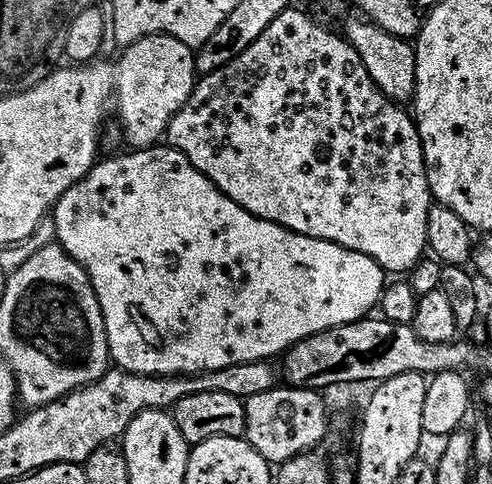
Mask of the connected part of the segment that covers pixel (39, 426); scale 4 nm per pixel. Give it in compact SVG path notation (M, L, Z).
M252 362L249 366L232 366L229 370L219 370L213 374L203 376L177 376L175 378L146 378L143 374L126 374L119 368L109 369L103 378L97 378L95 382L85 385L83 389L75 390L61 400L33 409L28 417L28 438L36 434L40 438L40 450L36 450L36 458L32 462L42 462L45 466L57 466L59 462L83 464L96 450L107 447L111 438L119 439L127 433L130 424L144 410L153 408L172 408L183 398L189 398L191 394L206 392L226 392L227 394L239 394L247 400L256 394L264 394L273 389L278 382L278 374L271 370L268 362Z

